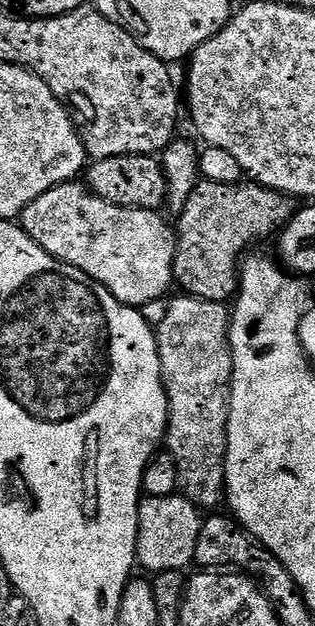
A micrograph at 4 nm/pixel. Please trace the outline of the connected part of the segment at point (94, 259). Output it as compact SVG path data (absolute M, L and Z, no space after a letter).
M78 181L62 183L58 187L48 189L20 216L22 230L40 245L52 257L62 263L72 265L84 273L88 273L98 283L103 283L121 303L139 309L149 308L152 301L166 299L170 283L175 282L174 258L178 252L178 241L175 232L161 219L158 211L141 211L131 207L117 207L93 195L90 188Z

